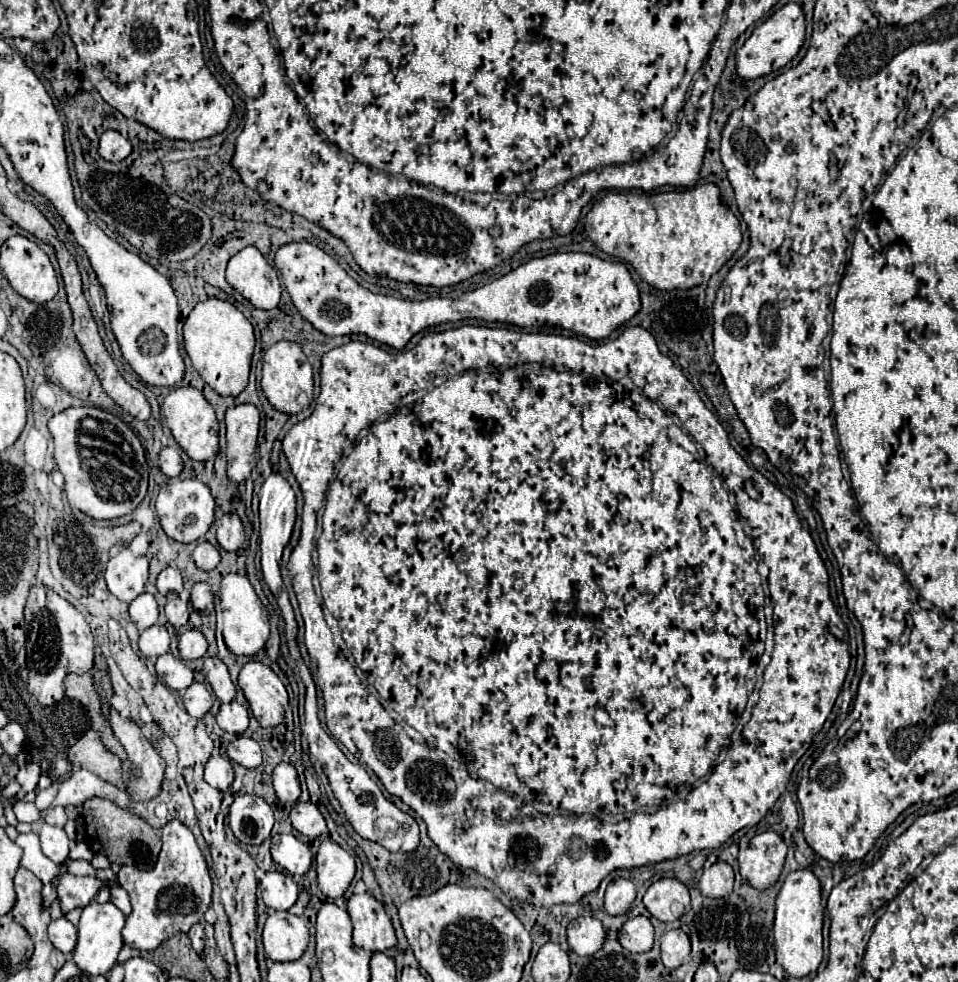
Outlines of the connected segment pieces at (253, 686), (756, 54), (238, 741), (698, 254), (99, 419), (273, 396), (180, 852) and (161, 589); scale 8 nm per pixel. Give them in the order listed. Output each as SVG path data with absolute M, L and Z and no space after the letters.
M250 661L242 667L238 685L252 709L252 715L262 727L276 727L288 709L288 693L280 677L260 661Z
M788 3L782 9L774 11L774 15L770 19L766 19L764 23L760 23L752 31L752 35L746 39L746 43L738 49L738 55L736 55L738 75L742 79L756 79L756 77L764 77L772 71L782 69L800 51L800 47L804 43L804 31L806 31L804 13L798 3Z
M236 737L228 749L226 749L228 757L244 767L258 767L262 763L262 753L260 753L260 745L254 739L248 737Z
M712 183L650 197L646 193L608 193L588 211L585 231L598 249L628 261L642 281L662 291L708 283L742 243L740 221L722 203Z
M68 407L60 413L56 413L48 421L48 429L50 429L50 435L56 445L56 451L54 451L56 465L66 479L64 491L66 491L70 507L80 509L82 513L90 515L92 519L116 519L116 517L132 513L138 507L138 503L144 499L146 487L148 487L148 465L146 465L146 457L144 457L140 439L122 419L114 417L108 411L102 411L98 407Z
M278 341L262 357L262 391L276 411L294 415L312 403L314 373L302 347L294 341Z
M172 819L162 827L162 851L158 857L158 863L152 871L138 871L136 867L122 867L118 873L120 887L124 887L132 901L132 913L126 917L126 925L122 929L124 943L140 949L140 951L152 951L162 941L170 939L174 933L182 931L186 933L194 923L198 923L206 909L210 907L210 895L212 895L212 879L208 875L206 859L192 835L192 831L180 823L178 819Z
M166 567L158 575L156 587L158 587L158 593L164 595L164 597L168 593L182 593L182 575L180 575L180 571L174 569L174 567Z

